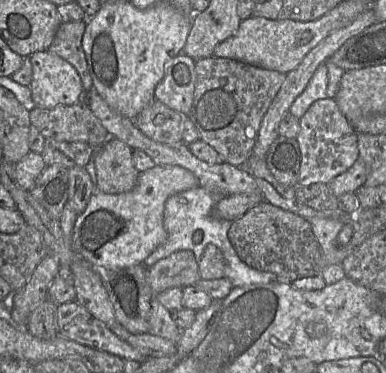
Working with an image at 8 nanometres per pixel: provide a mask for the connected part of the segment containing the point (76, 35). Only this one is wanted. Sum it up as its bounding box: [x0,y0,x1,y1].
[49,20,93,92]

